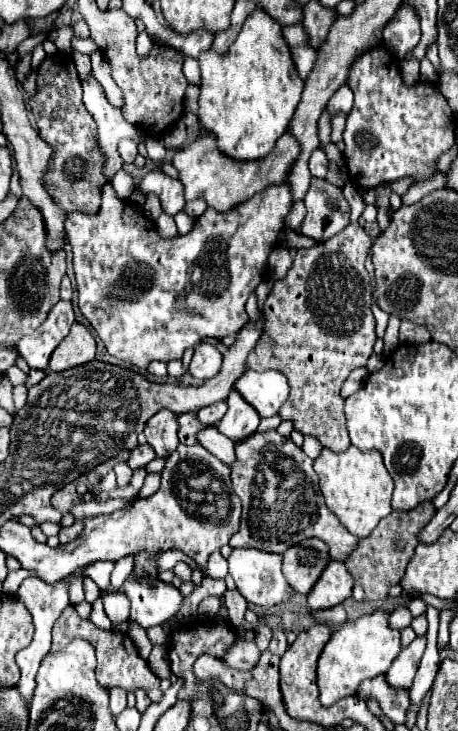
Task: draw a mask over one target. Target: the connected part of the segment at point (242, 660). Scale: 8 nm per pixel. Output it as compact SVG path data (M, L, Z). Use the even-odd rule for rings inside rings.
M235 641L235 645L225 651L225 657L221 657L221 661L233 669L249 671L255 667L259 655L261 651L257 649L255 641Z

